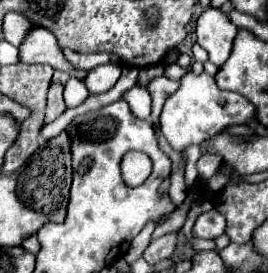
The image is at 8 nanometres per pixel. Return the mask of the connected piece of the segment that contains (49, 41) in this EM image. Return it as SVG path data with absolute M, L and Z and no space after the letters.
M33 25L31 31L25 35L23 43L19 45L19 61L21 63L47 63L53 69L63 69L77 79L83 79L87 75L87 71L75 71L65 61L55 35L39 25Z

